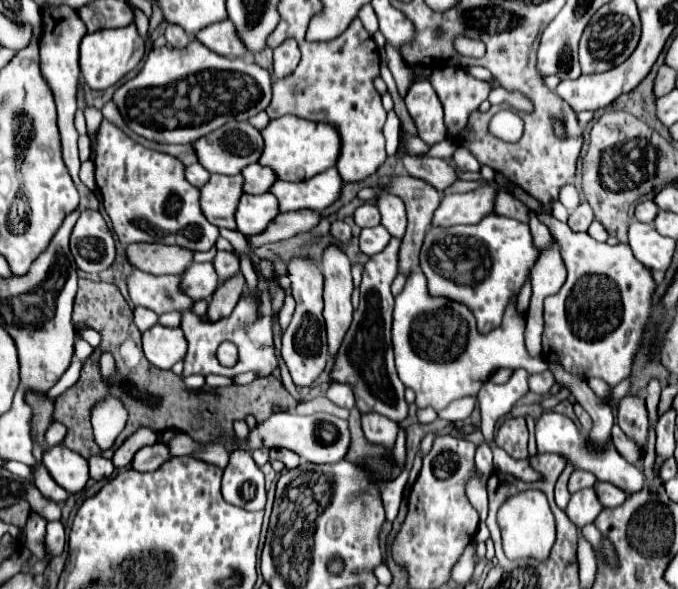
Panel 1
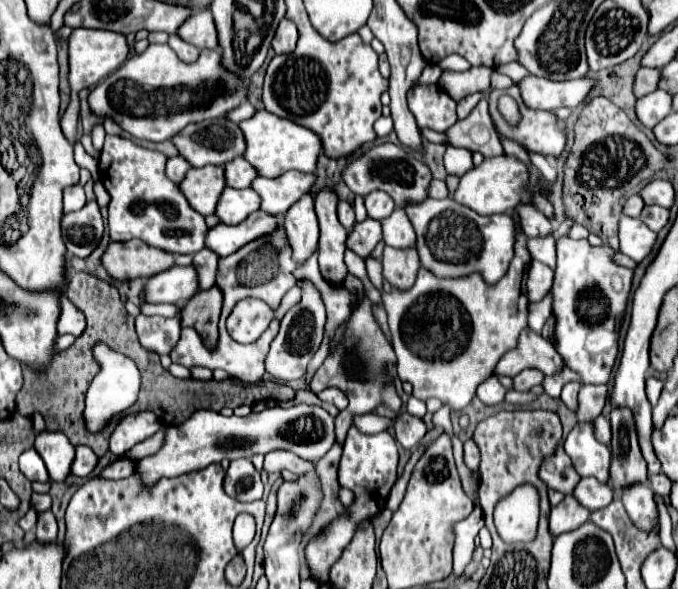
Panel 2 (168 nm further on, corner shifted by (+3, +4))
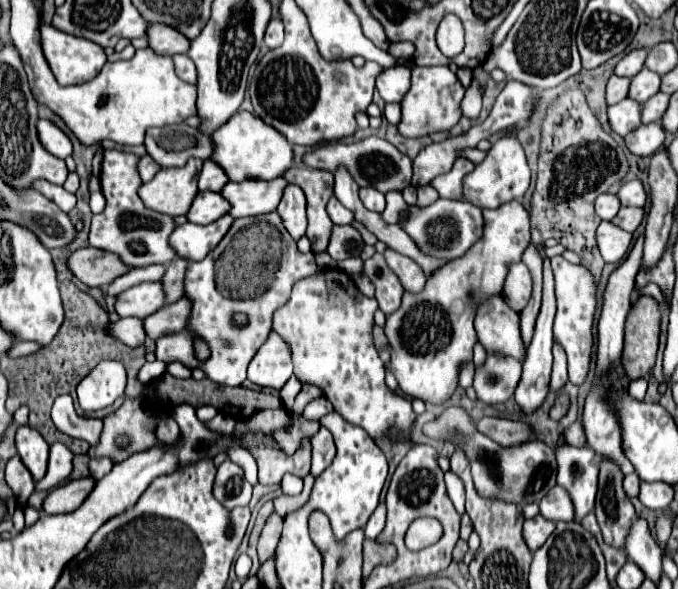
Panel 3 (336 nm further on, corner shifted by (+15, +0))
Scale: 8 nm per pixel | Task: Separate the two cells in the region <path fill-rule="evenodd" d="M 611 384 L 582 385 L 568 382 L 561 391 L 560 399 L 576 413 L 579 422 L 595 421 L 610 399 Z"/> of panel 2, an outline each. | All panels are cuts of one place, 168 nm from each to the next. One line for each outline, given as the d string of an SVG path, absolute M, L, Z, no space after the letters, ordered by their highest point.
M568 382L568 384L564 386L563 390L561 391L561 401L564 402L567 408L572 410L574 413L577 413L578 394L581 386L582 383L579 384L577 382Z
M611 384L582 385L578 394L577 419L579 422L595 421L610 399Z

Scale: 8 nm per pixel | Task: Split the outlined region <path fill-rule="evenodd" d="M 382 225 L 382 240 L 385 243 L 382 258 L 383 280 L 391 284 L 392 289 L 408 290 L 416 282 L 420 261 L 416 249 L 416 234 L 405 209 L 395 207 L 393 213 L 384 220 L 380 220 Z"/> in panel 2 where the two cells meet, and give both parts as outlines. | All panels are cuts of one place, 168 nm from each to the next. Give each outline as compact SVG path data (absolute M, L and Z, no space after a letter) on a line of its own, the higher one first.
M395 207L393 213L384 220L382 225L382 240L385 245L397 249L416 247L416 234L405 209Z
M385 245L382 258L383 280L391 284L392 289L408 290L416 282L420 268L416 247L397 249Z

